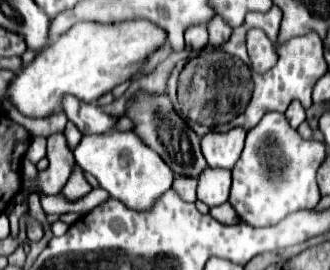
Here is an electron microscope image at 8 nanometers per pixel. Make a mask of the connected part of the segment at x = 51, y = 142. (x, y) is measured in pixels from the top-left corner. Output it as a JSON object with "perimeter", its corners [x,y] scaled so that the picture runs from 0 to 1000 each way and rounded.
{"perimeter":[[[191,489],[155,496],[142,511],[142,585],[148,585],[148,622],[136,637],[118,637],[112,659],[100,667],[70,659],[70,704],[118,711],[136,726],[167,726],[185,711],[185,696],[203,681],[227,622],[227,585],[203,541]]]}

